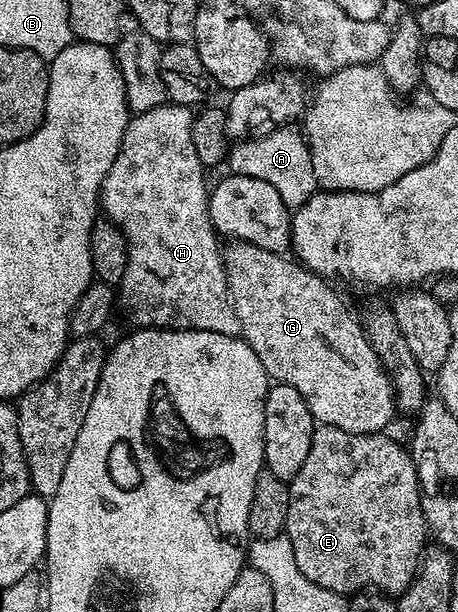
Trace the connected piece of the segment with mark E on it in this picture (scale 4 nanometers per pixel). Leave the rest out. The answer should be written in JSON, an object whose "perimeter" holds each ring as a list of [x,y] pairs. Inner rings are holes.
{"perimeter":[[[330,425],[314,428],[306,462],[295,479],[288,484],[284,534],[291,539],[299,571],[317,586],[340,594],[367,586],[378,592],[400,595],[417,574],[429,533],[421,509],[418,475],[412,454],[387,436],[389,435],[382,432],[342,431]]]}

